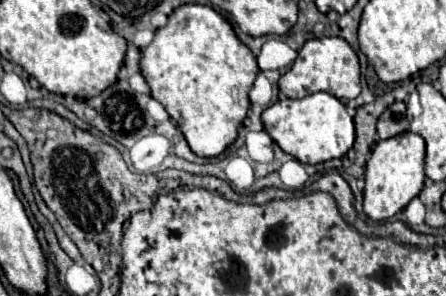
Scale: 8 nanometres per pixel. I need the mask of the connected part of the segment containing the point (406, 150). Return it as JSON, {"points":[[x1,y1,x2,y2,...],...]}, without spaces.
{"points":[[404,132,386,140,378,140,370,160,366,162,366,186,364,186,364,214,373,221,386,221,416,198,424,186,424,138,412,132]]}

